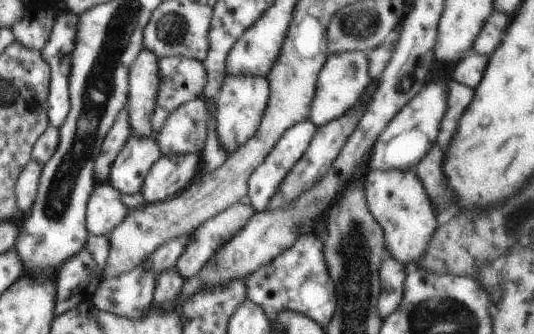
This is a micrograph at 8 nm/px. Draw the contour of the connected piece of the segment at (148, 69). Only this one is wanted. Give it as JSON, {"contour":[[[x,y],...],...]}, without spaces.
{"contour":[[[143,47],[133,60],[128,74],[128,113],[134,135],[153,134],[150,118],[157,106],[160,89],[158,56]]]}

